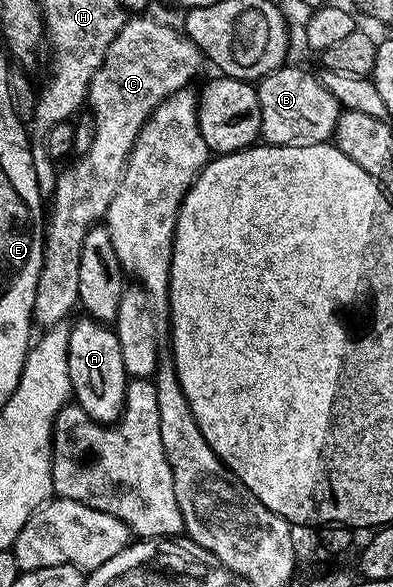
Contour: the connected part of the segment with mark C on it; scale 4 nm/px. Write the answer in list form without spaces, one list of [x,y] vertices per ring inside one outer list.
[[[131,17],[126,20],[121,29],[121,33],[117,33],[117,37],[113,37],[113,41],[109,45],[109,49],[105,53],[105,57],[101,61],[101,65],[97,69],[97,73],[93,73],[93,81],[89,85],[89,93],[87,94],[86,106],[89,108],[90,114],[95,116],[95,136],[93,137],[93,145],[89,145],[87,152],[84,155],[78,156],[74,161],[72,167],[67,167],[58,172],[55,177],[55,192],[49,197],[49,222],[45,227],[45,234],[43,237],[43,268],[39,274],[37,281],[37,293],[35,294],[35,314],[33,316],[36,324],[40,323],[40,328],[46,329],[64,322],[68,318],[67,314],[71,310],[76,310],[79,302],[79,271],[81,266],[81,244],[85,241],[85,233],[89,233],[91,227],[96,226],[106,216],[109,205],[113,201],[113,197],[117,193],[117,189],[121,185],[121,177],[123,170],[127,164],[129,153],[133,149],[133,145],[137,141],[137,137],[141,133],[141,129],[145,125],[145,121],[153,113],[153,109],[157,109],[157,105],[161,105],[163,99],[169,98],[175,91],[184,90],[188,86],[187,83],[199,71],[199,59],[201,63],[201,52],[199,46],[191,39],[188,39],[186,34],[174,31],[171,27],[166,27],[163,23],[158,23],[155,19],[143,19],[147,17]]]

